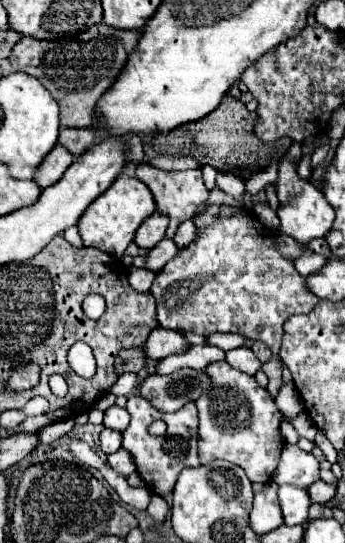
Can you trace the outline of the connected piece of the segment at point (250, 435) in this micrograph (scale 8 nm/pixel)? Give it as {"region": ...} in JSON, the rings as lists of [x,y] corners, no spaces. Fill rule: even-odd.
{"region":[[[226,360],[212,362],[204,370],[214,380],[214,388],[210,392],[204,392],[196,400],[196,408],[198,408],[198,416],[200,416],[200,426],[198,426],[198,454],[200,454],[200,462],[202,464],[210,464],[212,460],[222,458],[222,460],[228,460],[228,462],[238,464],[240,468],[244,468],[252,482],[270,482],[270,478],[274,474],[274,468],[276,468],[276,464],[280,460],[280,452],[282,452],[282,448],[286,444],[284,438],[280,436],[282,414],[276,408],[272,396],[268,394],[266,388],[258,386],[254,376],[244,374],[244,372],[232,368]]]}

